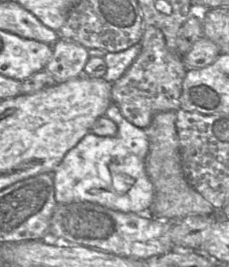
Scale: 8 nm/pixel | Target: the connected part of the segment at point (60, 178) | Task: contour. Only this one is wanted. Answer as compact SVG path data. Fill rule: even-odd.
M115 103L109 106L105 116L116 123L117 135L103 137L90 132L68 151L53 172L56 201L58 204L86 201L122 213L145 214L154 199L154 187L145 169L145 158L149 152L146 131L129 122ZM115 171L134 179L133 186L125 194L110 191L111 173Z

